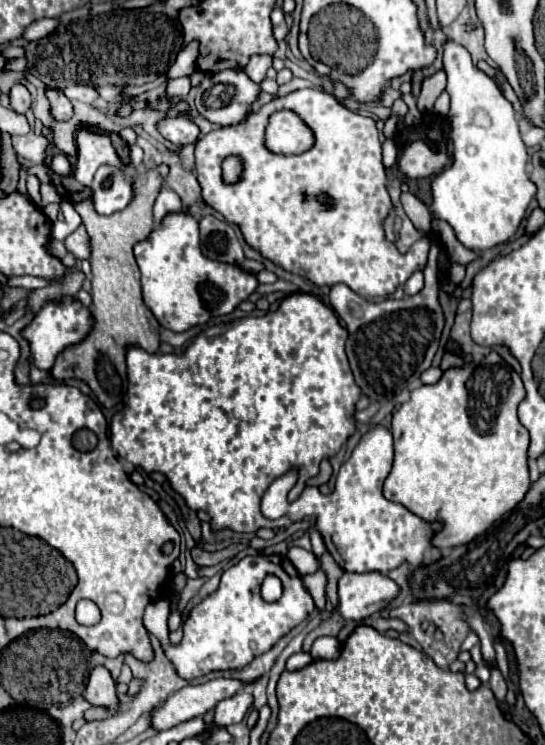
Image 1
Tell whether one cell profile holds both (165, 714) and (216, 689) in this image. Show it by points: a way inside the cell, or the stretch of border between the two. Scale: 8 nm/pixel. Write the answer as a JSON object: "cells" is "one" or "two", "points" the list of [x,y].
{"cells":"one","points":[[174,704]]}

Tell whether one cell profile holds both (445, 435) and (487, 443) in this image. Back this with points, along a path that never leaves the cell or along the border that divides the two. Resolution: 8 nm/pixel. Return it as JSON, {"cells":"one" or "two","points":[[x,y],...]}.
{"cells":"one","points":[[461,434]]}

